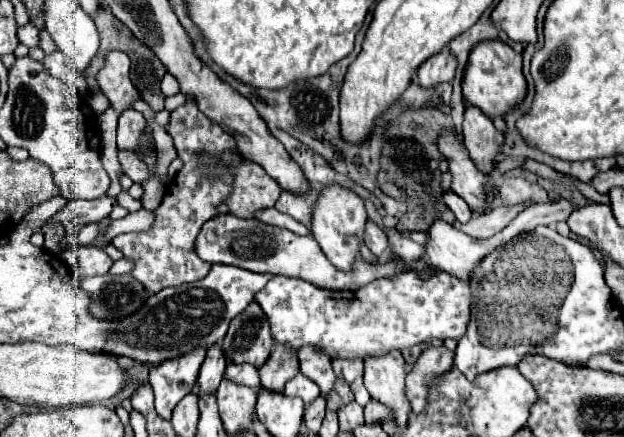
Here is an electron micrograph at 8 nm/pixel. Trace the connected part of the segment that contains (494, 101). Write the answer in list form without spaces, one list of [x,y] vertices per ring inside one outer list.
[[[499,39],[481,41],[473,47],[463,77],[463,95],[471,105],[479,107],[491,119],[503,117],[505,111],[523,101],[525,93],[527,81],[521,73],[521,55],[517,51],[513,51],[507,43]]]

